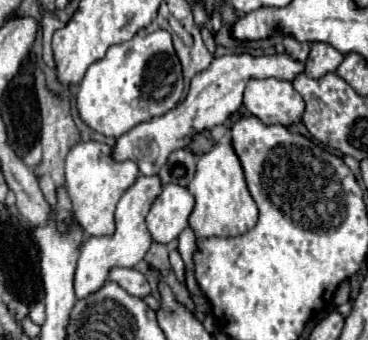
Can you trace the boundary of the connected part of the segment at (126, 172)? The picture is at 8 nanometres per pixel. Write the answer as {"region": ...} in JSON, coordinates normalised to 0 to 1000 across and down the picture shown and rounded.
{"region":[[[212,418],[179,459],[179,559],[196,588],[201,647],[239,694],[283,694],[310,682],[310,612],[326,576],[375,524],[375,488],[359,471],[310,471],[310,441],[272,418]]]}

